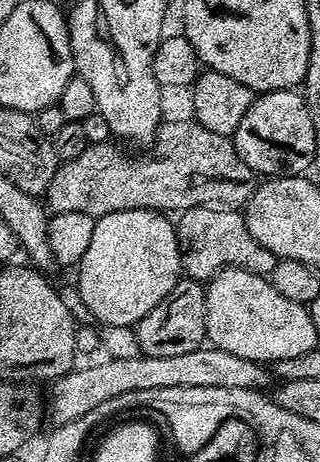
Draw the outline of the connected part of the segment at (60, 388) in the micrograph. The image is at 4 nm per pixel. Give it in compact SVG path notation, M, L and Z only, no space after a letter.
M201 347L194 351L185 351L182 355L162 355L161 357L113 357L100 361L97 365L88 365L85 369L73 368L64 377L51 382L52 402L47 402L46 413L52 416L53 426L70 423L86 411L106 403L106 399L118 399L118 395L127 393L151 394L153 389L166 387L238 387L239 389L267 390L273 384L274 374L267 364L254 359L242 359L231 351L222 351L215 347Z

